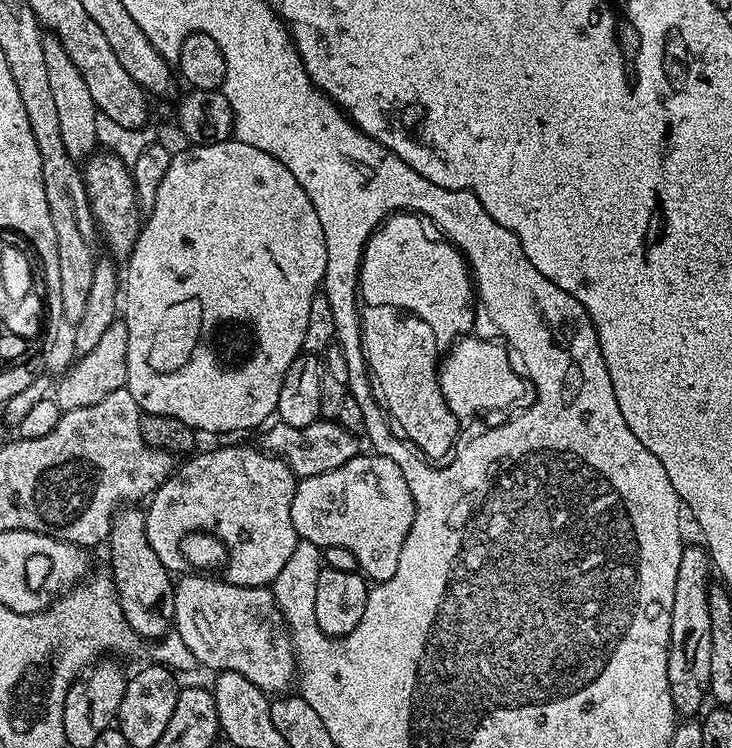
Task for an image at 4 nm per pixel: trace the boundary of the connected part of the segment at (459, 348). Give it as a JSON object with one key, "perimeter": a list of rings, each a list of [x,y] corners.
{"perimeter":[[[468,334],[465,340],[458,341],[449,350],[448,357],[445,360],[443,357],[438,375],[442,394],[450,410],[458,418],[513,407],[516,400],[522,396],[521,376],[511,366],[507,347],[488,338],[477,338],[475,335]]]}

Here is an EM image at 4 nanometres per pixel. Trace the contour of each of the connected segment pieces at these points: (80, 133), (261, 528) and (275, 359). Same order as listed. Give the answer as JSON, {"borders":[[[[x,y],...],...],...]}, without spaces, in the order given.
{"borders":[[[[48,34],[43,37],[44,53],[46,54],[46,75],[50,81],[50,91],[54,97],[54,106],[58,110],[58,130],[62,134],[62,146],[66,148],[66,154],[74,162],[87,161],[88,157],[97,151],[96,145],[96,120],[98,113],[94,106],[94,98],[90,98],[90,90],[86,86],[86,78],[82,78],[82,72],[74,62],[70,62],[70,54],[62,46],[62,42],[56,39],[55,35]]],[[[232,444],[229,448],[212,448],[201,456],[193,455],[188,458],[193,460],[186,461],[181,468],[179,465],[152,493],[147,501],[148,508],[146,507],[144,512],[146,538],[150,546],[154,546],[154,554],[158,554],[162,566],[166,566],[169,573],[176,574],[181,571],[181,548],[188,535],[211,533],[224,546],[226,559],[222,564],[222,576],[229,584],[263,588],[271,585],[274,578],[278,578],[278,570],[282,570],[282,566],[290,562],[290,554],[294,554],[298,543],[290,518],[290,506],[294,502],[298,478],[288,469],[286,461],[275,454],[264,452],[247,448],[244,444]]],[[[235,138],[223,140],[217,144],[188,146],[185,149],[185,152],[179,153],[177,151],[173,155],[170,170],[166,170],[166,178],[162,178],[162,186],[158,186],[158,198],[154,198],[154,210],[141,223],[140,233],[134,242],[134,250],[129,254],[126,261],[128,269],[125,272],[123,269],[122,272],[122,319],[126,322],[126,330],[130,334],[130,346],[126,354],[126,362],[128,363],[128,383],[126,387],[129,394],[134,398],[134,402],[140,407],[141,413],[178,418],[200,434],[203,434],[203,432],[244,432],[247,428],[258,427],[259,424],[265,423],[264,425],[267,425],[273,419],[278,406],[278,394],[282,390],[282,378],[286,374],[290,362],[294,362],[297,356],[301,355],[303,338],[306,333],[306,322],[309,321],[311,300],[321,291],[324,275],[326,274],[326,238],[322,234],[322,222],[318,222],[318,214],[314,210],[310,198],[306,198],[306,190],[302,190],[302,186],[298,186],[298,178],[294,178],[294,174],[290,174],[290,170],[286,170],[286,166],[282,166],[282,162],[278,162],[278,158],[270,158],[270,154],[266,154],[254,146],[246,146],[246,142]]]]}

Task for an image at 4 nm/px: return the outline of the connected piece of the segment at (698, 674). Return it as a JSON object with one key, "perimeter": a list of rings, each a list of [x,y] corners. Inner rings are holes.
{"perimeter":[[[685,547],[682,562],[678,562],[678,582],[674,582],[674,610],[670,614],[668,643],[668,681],[670,698],[677,713],[692,718],[705,707],[710,682],[710,610],[708,588],[704,575],[710,572],[710,557],[703,547]]]}

